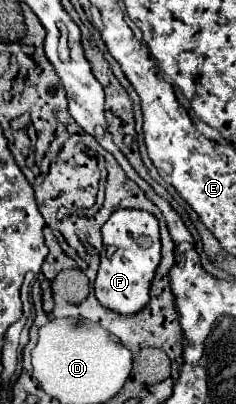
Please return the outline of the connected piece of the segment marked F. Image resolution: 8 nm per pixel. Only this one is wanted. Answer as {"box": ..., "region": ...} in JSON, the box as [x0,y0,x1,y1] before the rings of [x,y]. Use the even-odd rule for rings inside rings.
{"box":[94,210,160,314],"region":[[[116,210],[108,222],[102,226],[104,252],[100,260],[100,270],[94,280],[94,294],[98,302],[118,314],[136,314],[150,300],[150,284],[160,264],[160,232],[158,220],[144,210]],[[114,244],[118,252],[106,256],[106,248]]]}

